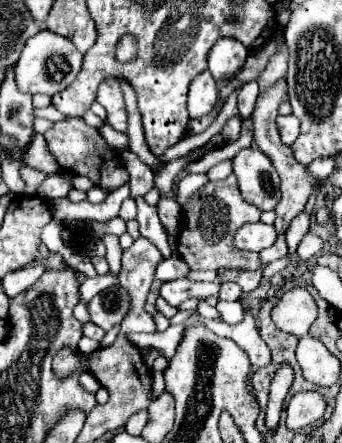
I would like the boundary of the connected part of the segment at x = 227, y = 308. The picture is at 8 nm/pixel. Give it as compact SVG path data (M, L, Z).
M219 300L215 308L221 312L221 316L223 316L223 320L225 320L227 324L237 324L237 322L241 322L241 318L243 318L241 302L227 302L227 300Z

